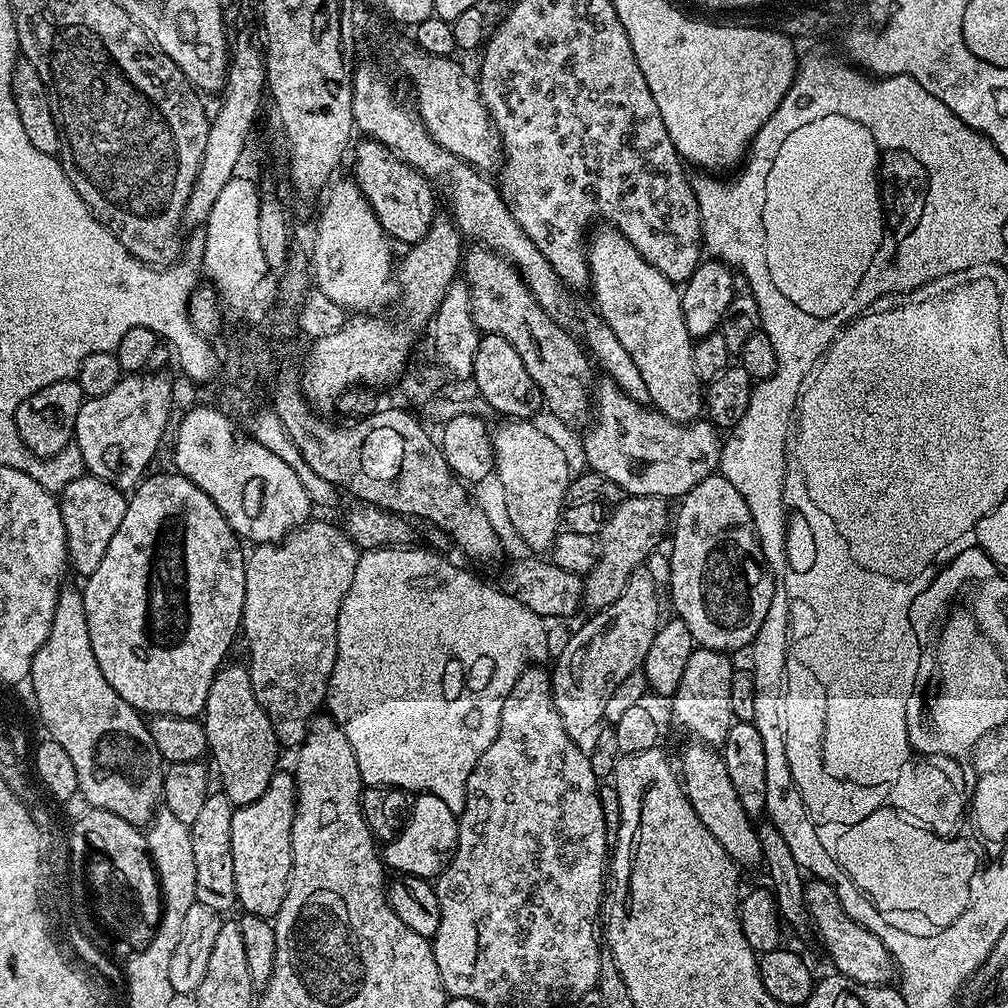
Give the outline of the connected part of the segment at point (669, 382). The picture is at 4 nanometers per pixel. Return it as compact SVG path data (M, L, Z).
M597 227L591 233L586 247L590 293L592 292L591 299L594 301L594 307L600 317L608 323L610 330L614 330L614 335L617 336L618 342L622 342L630 358L634 358L638 371L646 382L651 407L665 420L676 420L680 424L693 423L701 415L705 403L702 381L694 370L694 354L692 353L694 337L686 330L686 322L680 305L681 289L668 280L666 274L654 270L654 266L650 266L650 262L646 262L646 258L642 258L642 254L638 254L634 246L630 246L628 239L617 228Z

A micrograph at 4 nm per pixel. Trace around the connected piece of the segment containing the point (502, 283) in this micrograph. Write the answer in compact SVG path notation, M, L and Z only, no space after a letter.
M472 246L462 256L462 280L468 286L476 327L481 333L493 332L506 338L518 350L518 358L522 358L526 374L534 378L546 408L564 424L576 424L587 412L589 415L588 387L592 384L589 357L580 341L538 306L516 265L487 246Z

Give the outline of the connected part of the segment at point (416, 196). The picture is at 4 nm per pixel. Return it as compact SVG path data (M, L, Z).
M367 138L361 141L356 148L356 173L354 173L361 195L367 199L384 232L393 241L404 242L406 246L416 244L429 232L429 226L436 217L434 200L436 192L431 181L421 175L416 168L403 164L392 151L378 141Z

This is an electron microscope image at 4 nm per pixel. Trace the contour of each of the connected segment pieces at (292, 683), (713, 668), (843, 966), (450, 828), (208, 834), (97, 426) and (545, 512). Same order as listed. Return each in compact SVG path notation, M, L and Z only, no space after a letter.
M309 519L296 531L285 536L283 540L277 540L274 544L256 544L253 552L247 553L244 569L246 570L246 594L244 595L244 619L242 621L243 639L248 639L248 660L246 667L250 674L250 682L254 686L254 698L258 698L258 706L266 710L266 718L270 718L270 726L274 726L276 741L285 749L295 750L308 733L308 724L313 716L317 715L325 707L328 698L328 683L334 670L336 661L336 647L338 646L338 610L342 610L342 602L346 598L346 590L350 590L350 582L354 582L354 570L358 566L362 552L353 544L343 527L335 528L324 520Z
M693 647L690 658L686 662L686 670L682 670L682 682L678 682L678 690L671 697L672 716L676 724L684 732L689 732L689 737L695 738L699 743L709 746L722 746L726 742L726 734L730 734L730 726L734 722L732 707L730 706L730 682L734 665L729 657L722 652L715 652L709 648Z
M809 879L804 885L804 897L806 898L806 910L811 927L816 928L820 935L820 944L828 951L832 964L839 975L846 978L854 978L854 982L863 984L888 984L891 976L894 976L892 956L886 950L886 946L866 926L854 922L850 914L842 906L842 902L836 893L836 887L825 880Z
M429 792L417 795L404 829L383 845L382 859L391 871L393 868L393 873L435 878L448 867L456 853L459 829L457 813L452 812L442 798Z
M223 790L209 791L205 804L200 808L198 818L192 823L192 841L194 842L194 870L197 874L196 902L210 906L210 910L221 914L237 907L236 883L234 882L234 850L230 846L230 822L234 805L226 798Z
M145 370L139 374L121 375L118 386L110 394L85 399L82 410L78 410L78 422L74 437L74 448L80 451L84 464L91 475L110 482L121 490L132 490L145 479L148 463L160 448L160 439L168 428L168 415L172 412L172 384L164 376L151 376Z
M515 418L509 419L504 422L504 425L500 429L493 431L491 433L492 438L492 454L494 457L494 472L498 477L500 475L500 488L504 491L504 508L508 511L508 520L512 523L512 528L517 532L518 535L524 539L524 544L528 548L533 548L531 550L536 554L544 554L551 549L552 543L556 541L556 537L562 528L562 513L566 507L566 499L564 500L564 495L567 497L570 492L570 475L568 476L568 456L564 453L564 448L556 440L551 440L546 433L540 428L535 428L532 422L528 420L517 420Z

